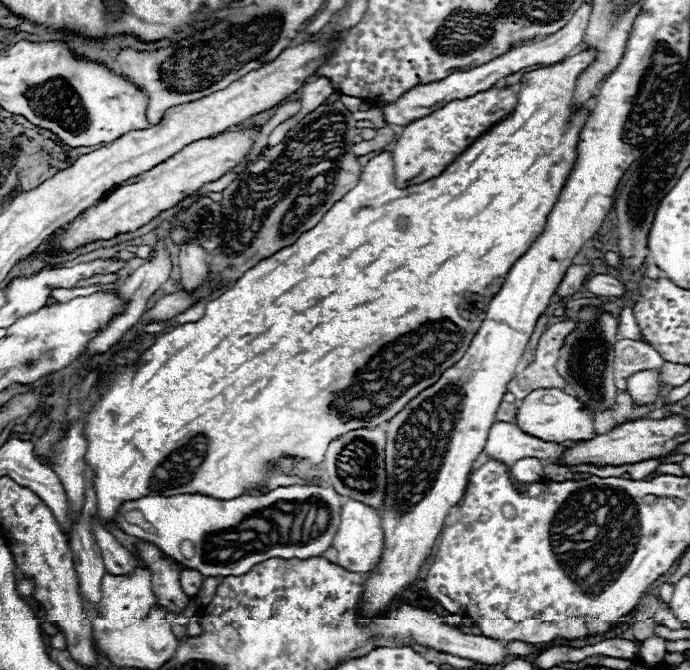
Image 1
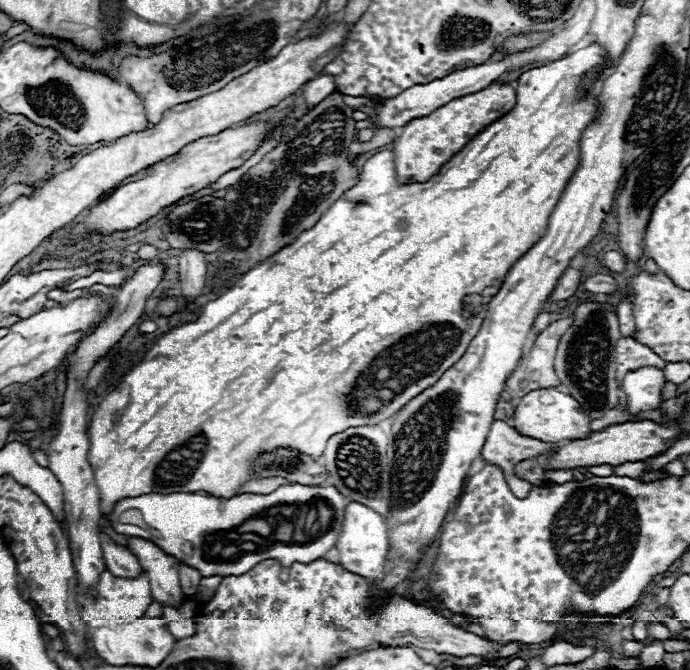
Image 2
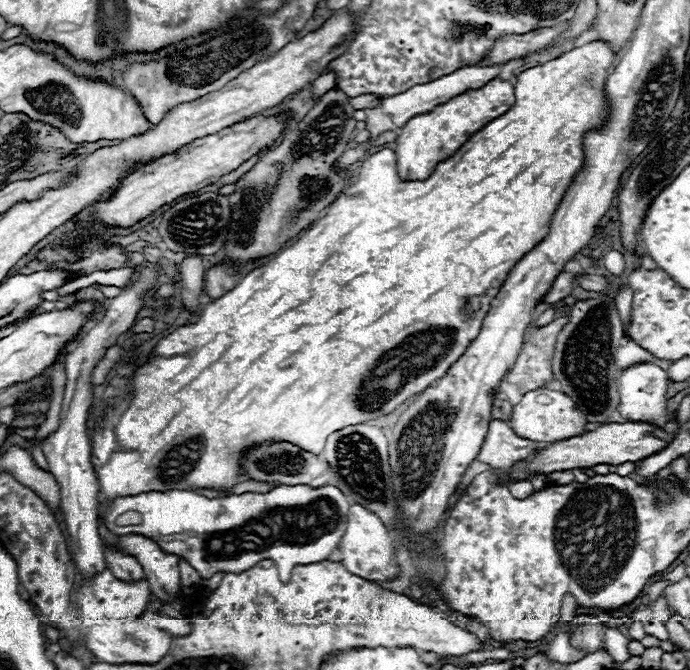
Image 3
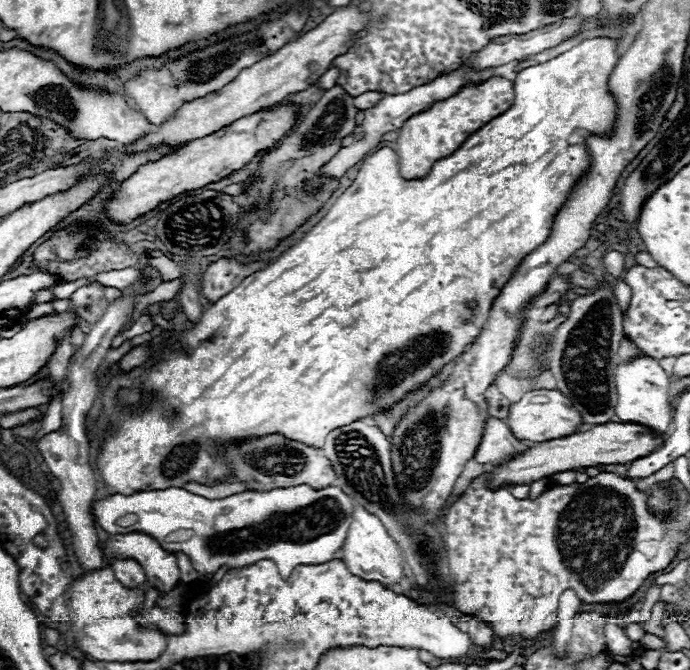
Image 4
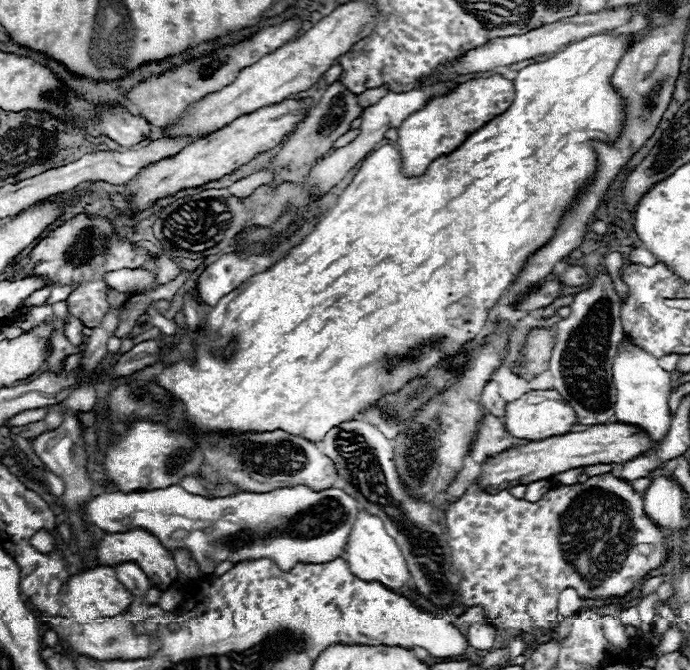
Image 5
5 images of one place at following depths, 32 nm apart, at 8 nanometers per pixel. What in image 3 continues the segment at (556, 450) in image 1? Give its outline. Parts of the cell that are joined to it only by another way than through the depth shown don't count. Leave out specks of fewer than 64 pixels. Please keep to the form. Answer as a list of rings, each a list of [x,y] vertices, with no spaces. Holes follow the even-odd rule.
[[[492,420],[478,460],[486,462],[492,468],[509,472],[512,464],[524,460],[526,456],[532,456],[538,448],[544,446],[544,442],[520,438],[504,420]],[[509,480],[506,485],[513,496],[518,499],[527,498],[533,491],[533,486],[530,481],[513,481]]]

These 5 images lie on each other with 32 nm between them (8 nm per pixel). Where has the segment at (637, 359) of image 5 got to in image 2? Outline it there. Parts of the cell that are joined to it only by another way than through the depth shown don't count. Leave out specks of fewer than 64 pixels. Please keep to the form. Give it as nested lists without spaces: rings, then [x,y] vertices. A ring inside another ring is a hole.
[[[640,368],[624,376],[622,394],[628,400],[628,410],[642,418],[652,410],[660,410],[662,406],[662,388],[664,374],[660,368]]]

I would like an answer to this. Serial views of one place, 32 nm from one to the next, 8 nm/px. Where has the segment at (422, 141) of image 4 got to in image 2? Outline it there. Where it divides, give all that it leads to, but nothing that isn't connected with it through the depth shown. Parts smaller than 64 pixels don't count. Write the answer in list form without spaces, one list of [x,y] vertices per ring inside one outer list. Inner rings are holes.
[[[490,84],[488,88],[462,96],[456,100],[450,100],[448,104],[440,106],[428,116],[414,118],[410,120],[404,128],[402,134],[398,136],[394,144],[394,164],[396,164],[396,176],[398,182],[406,180],[428,180],[432,178],[454,154],[458,154],[466,146],[466,136],[472,138],[478,132],[482,132],[486,126],[496,122],[500,116],[508,114],[516,104],[516,92],[510,84]]]

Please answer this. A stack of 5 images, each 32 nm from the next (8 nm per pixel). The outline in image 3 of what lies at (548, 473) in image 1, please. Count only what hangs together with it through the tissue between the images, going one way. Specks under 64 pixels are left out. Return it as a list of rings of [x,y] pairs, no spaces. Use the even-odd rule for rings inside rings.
[[[565,470],[550,473],[547,475],[547,478],[555,484],[564,485],[574,481],[574,474],[571,470]]]

